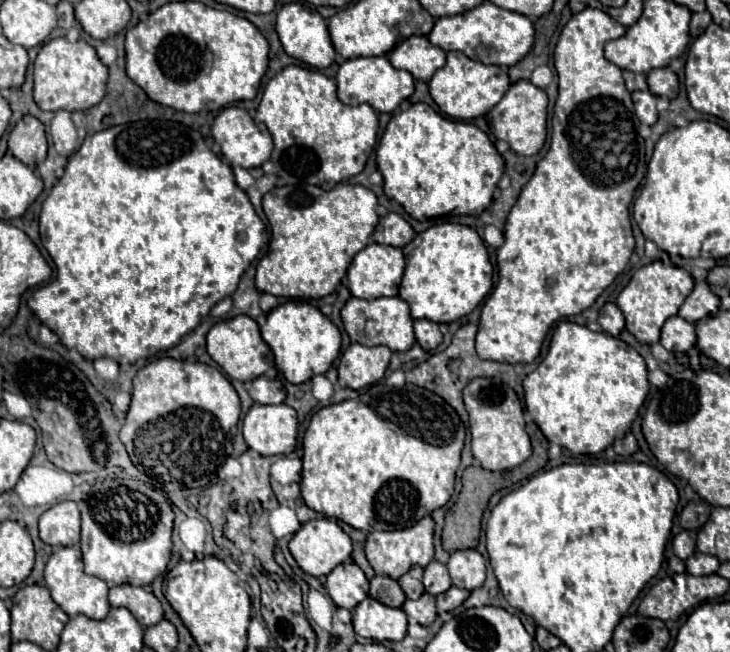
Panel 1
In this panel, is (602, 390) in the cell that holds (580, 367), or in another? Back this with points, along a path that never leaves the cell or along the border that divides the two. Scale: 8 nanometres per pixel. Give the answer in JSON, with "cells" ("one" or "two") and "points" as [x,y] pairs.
{"cells":"one","points":[[585,398]]}

